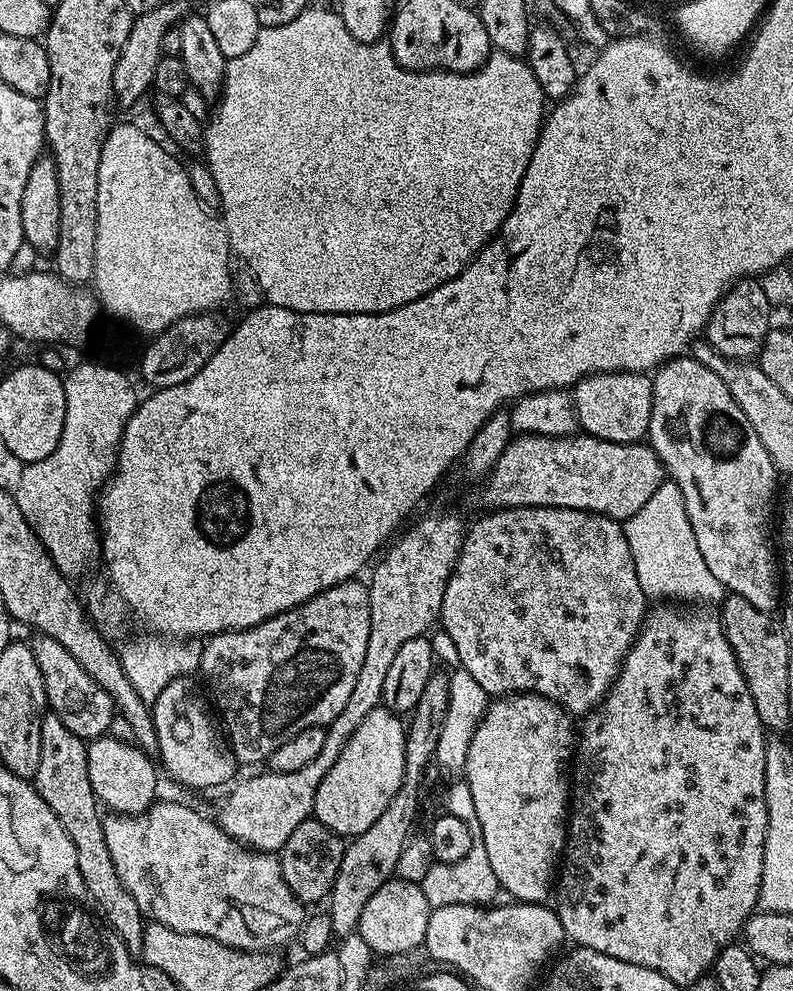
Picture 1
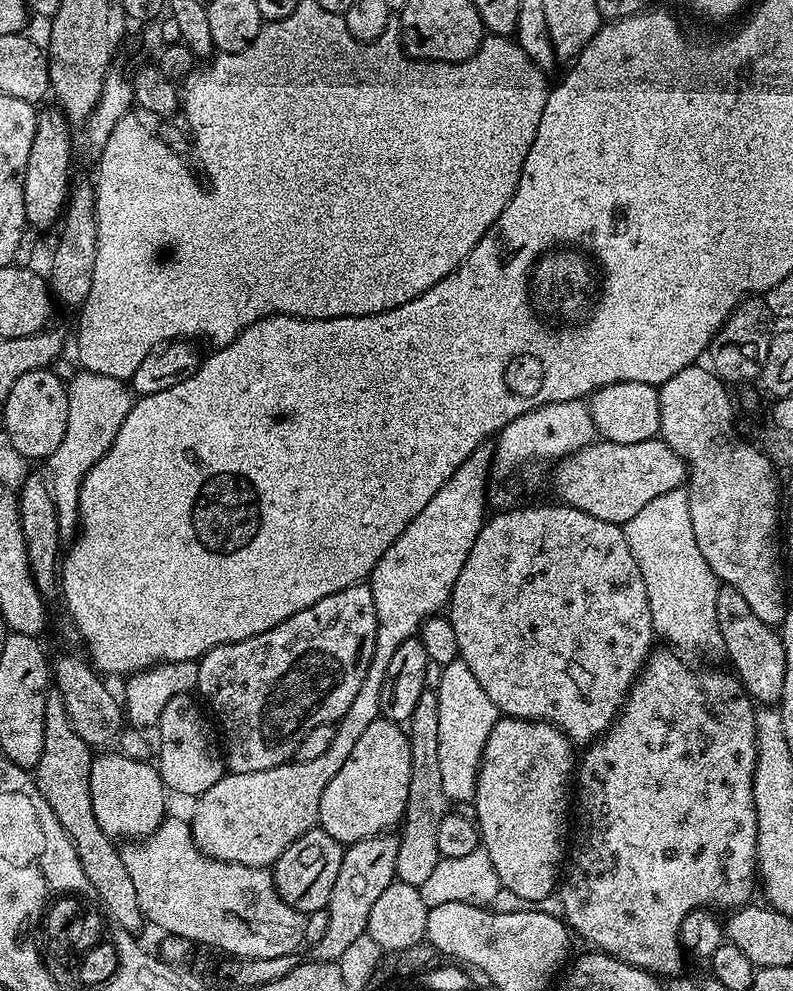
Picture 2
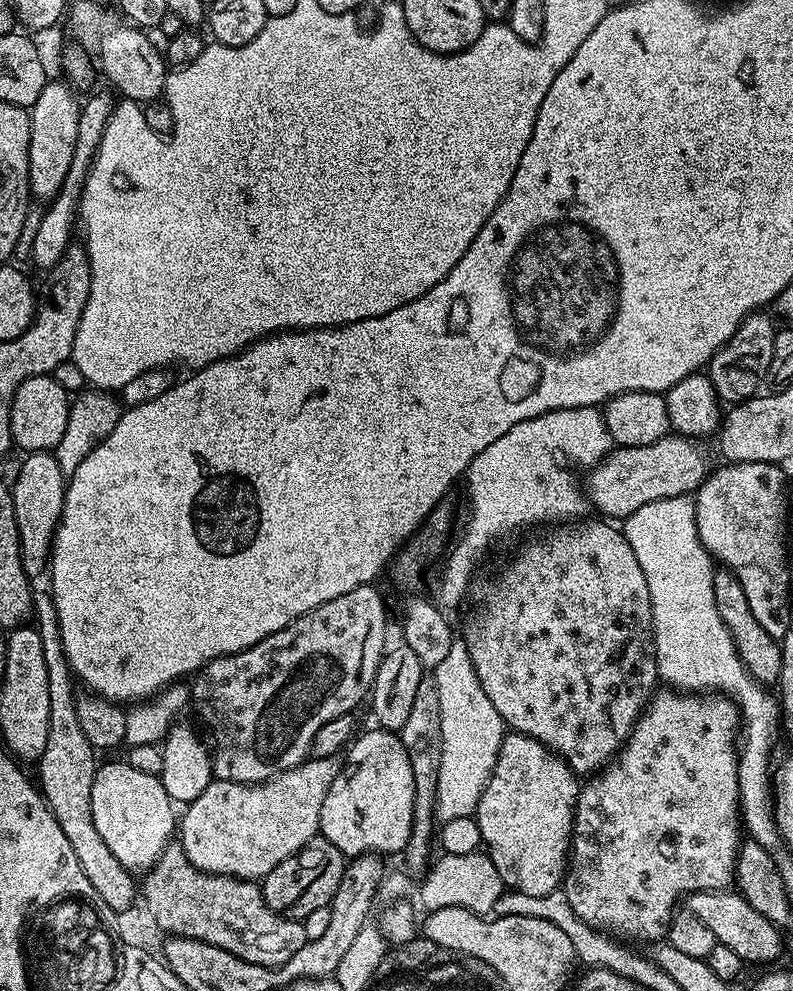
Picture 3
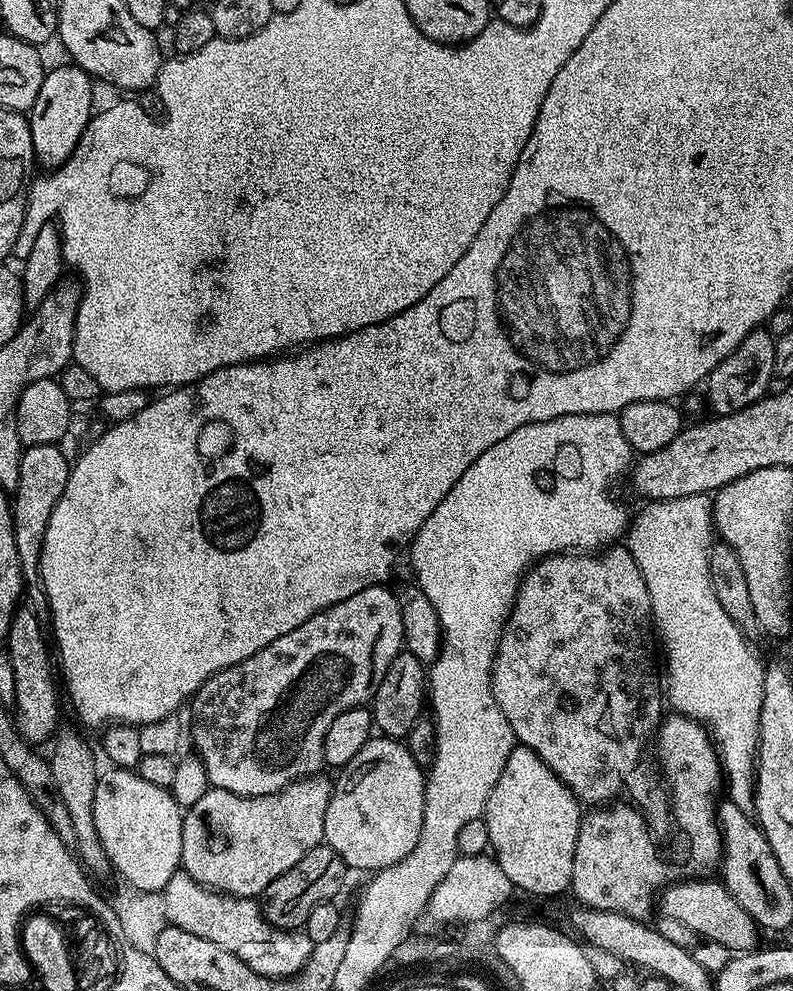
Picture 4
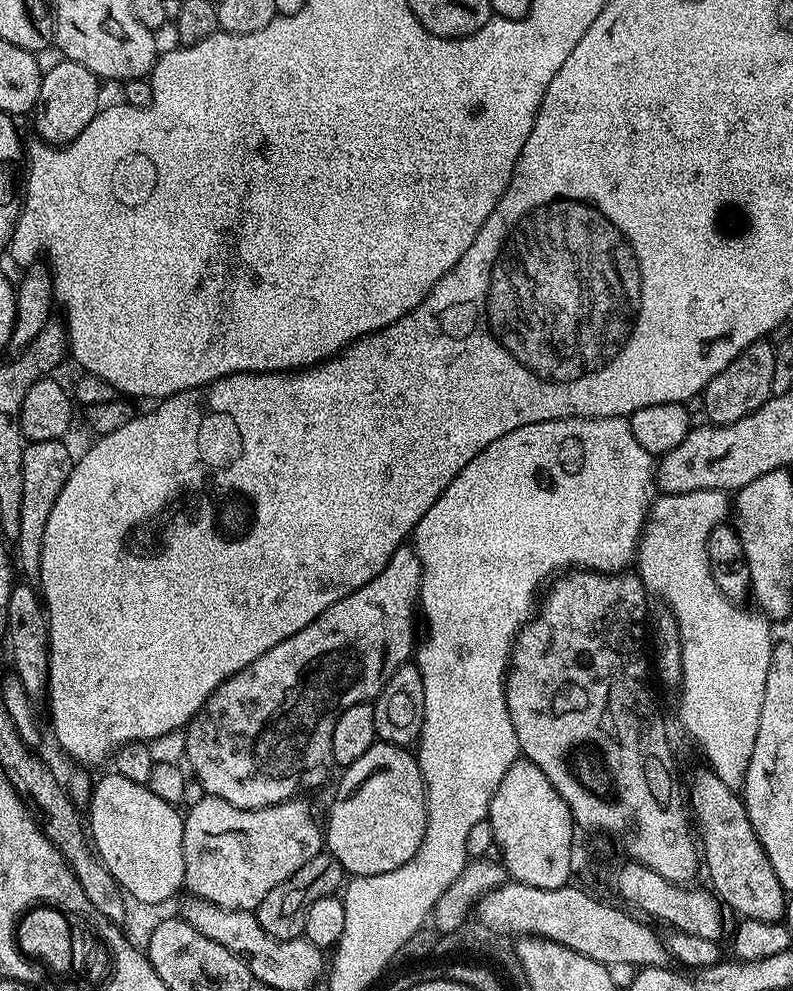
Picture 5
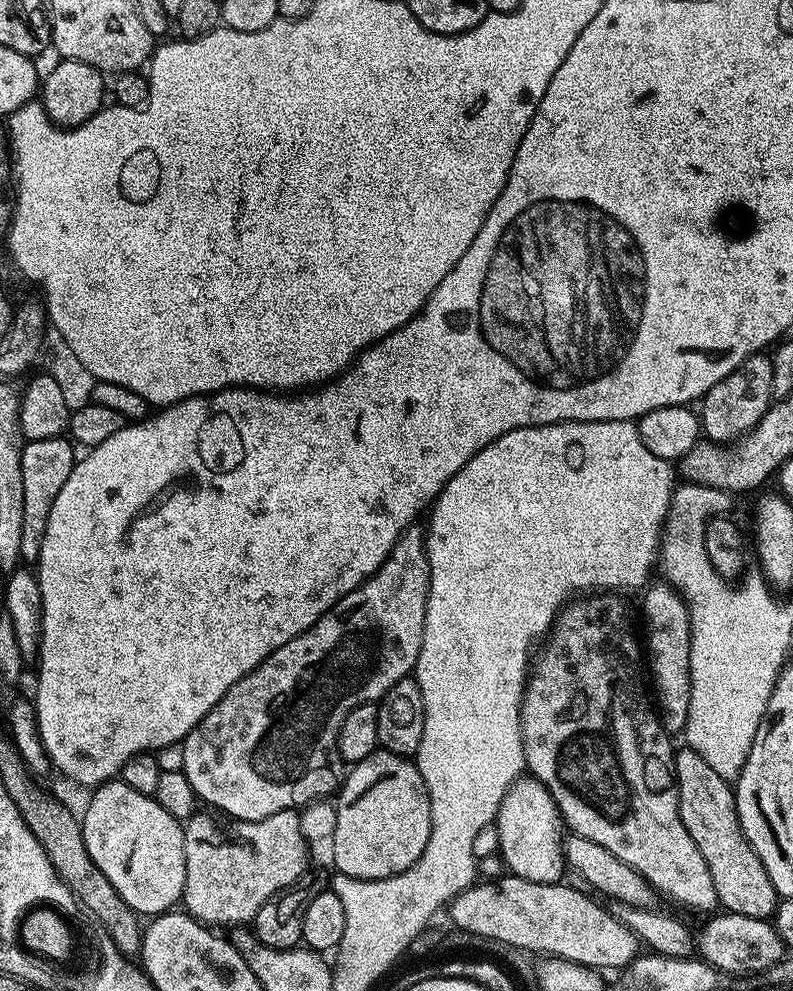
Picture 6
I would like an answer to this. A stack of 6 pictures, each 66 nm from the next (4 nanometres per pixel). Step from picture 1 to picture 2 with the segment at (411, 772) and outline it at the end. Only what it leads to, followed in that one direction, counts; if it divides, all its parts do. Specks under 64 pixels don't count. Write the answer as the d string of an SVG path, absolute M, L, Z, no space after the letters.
M381 834L345 847L342 854L342 867L338 869L334 891L330 893L326 934L314 945L315 959L339 961L340 956L346 954L346 950L354 941L366 935L371 907L385 893L386 888L397 879L395 863L399 842L399 835Z

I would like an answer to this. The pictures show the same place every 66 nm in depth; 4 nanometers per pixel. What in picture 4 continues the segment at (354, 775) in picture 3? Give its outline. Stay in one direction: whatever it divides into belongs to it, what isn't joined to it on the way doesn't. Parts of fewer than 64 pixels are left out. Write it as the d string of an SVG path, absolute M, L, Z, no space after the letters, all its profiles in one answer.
M383 734L366 742L358 754L339 773L340 781L335 781L332 797L326 806L323 843L336 851L344 859L349 869L361 868L367 874L381 872L386 866L402 862L418 846L424 821L424 786L426 772L411 757L407 743Z

